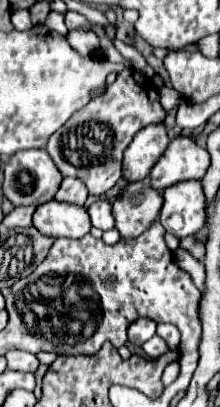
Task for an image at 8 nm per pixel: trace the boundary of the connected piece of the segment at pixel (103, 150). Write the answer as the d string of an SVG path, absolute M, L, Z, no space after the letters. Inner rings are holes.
M122 71L102 97L90 101L48 139L46 151L64 177L80 179L90 195L104 195L122 177L122 155L132 137L150 123L162 123L164 117L166 111L158 101L152 79L138 71Z

